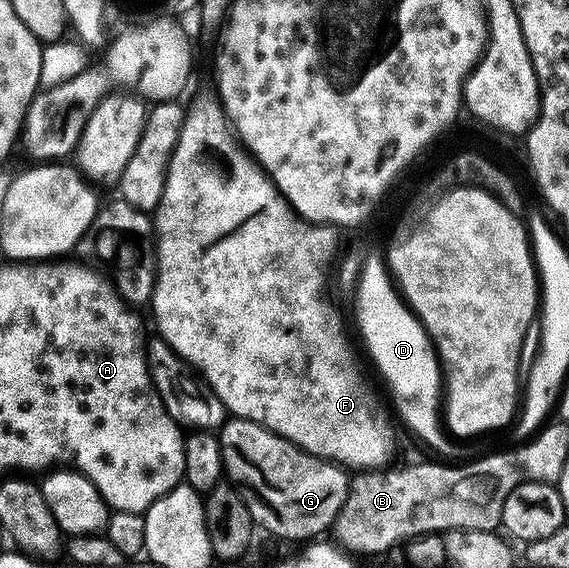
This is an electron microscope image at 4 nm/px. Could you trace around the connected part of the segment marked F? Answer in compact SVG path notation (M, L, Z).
M215 94L212 95L200 95L192 104L187 104L186 114L184 117L184 124L180 130L180 136L176 142L176 148L172 154L172 160L168 166L168 172L166 173L166 185L162 189L162 197L160 198L160 204L156 207L154 212L154 250L156 252L156 281L152 284L152 297L150 300L150 306L152 306L152 315L156 318L156 327L158 330L159 338L164 339L169 345L172 346L172 350L188 364L189 367L195 369L202 376L208 388L217 395L222 401L222 405L228 411L229 416L237 419L249 419L254 421L258 425L262 425L266 429L270 429L276 435L281 435L284 439L288 439L295 445L295 447L301 447L306 453L316 455L320 459L326 459L329 463L337 464L345 469L384 469L389 466L388 463L392 459L392 454L396 451L396 435L392 432L392 423L388 420L388 411L380 404L380 399L376 396L374 388L368 384L368 379L364 376L364 371L360 368L360 363L356 360L356 355L352 352L352 343L348 340L348 331L344 328L344 319L340 316L340 311L327 299L328 295L328 266L332 262L334 264L338 259L338 252L341 250L340 239L338 236L337 228L331 225L325 225L323 223L310 223L304 219L301 215L297 215L296 211L289 205L287 199L280 194L280 190L276 187L268 177L268 172L256 162L255 158L242 146L239 138L234 134L233 128L228 122L228 117L224 113L224 104L220 102L219 98Z

